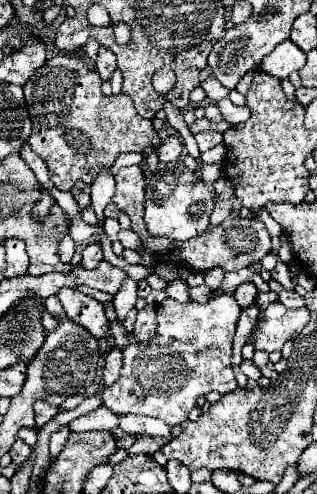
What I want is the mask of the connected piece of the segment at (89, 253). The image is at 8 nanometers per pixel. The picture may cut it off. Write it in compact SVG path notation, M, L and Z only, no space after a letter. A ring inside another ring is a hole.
M98 243L94 245L88 245L84 251L82 251L82 267L84 269L96 269L96 265L102 261L102 247Z

